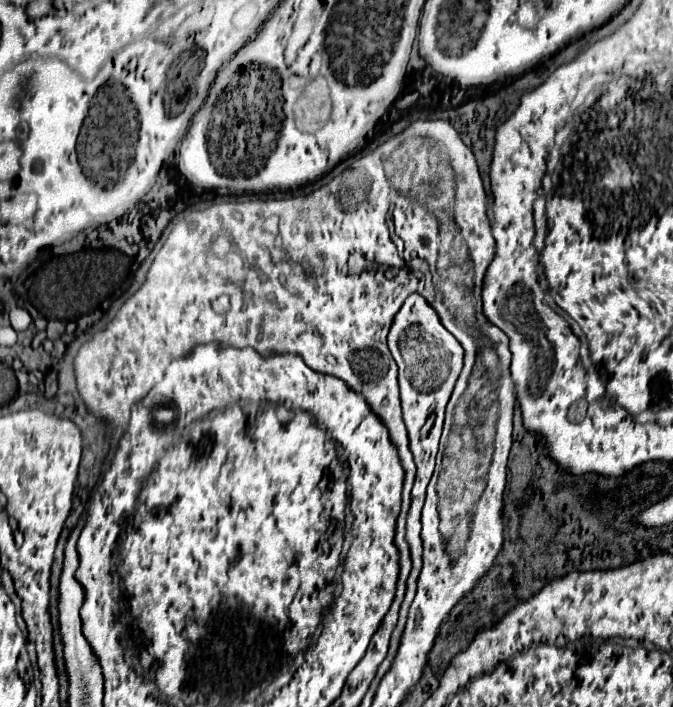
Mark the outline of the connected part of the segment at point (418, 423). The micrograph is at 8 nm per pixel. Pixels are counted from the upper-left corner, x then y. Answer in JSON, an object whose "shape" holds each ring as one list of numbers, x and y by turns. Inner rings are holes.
{"shape":[[412,294,396,314,388,334,388,348,398,364,404,424,408,428,410,450,414,454,414,462,418,468,416,482,412,488,412,506,408,512,408,520,420,520,420,512,426,498,426,486,430,482,438,452,444,410,454,390,454,384,462,372,464,350,458,344,458,340,440,324,438,314,420,294]]}

